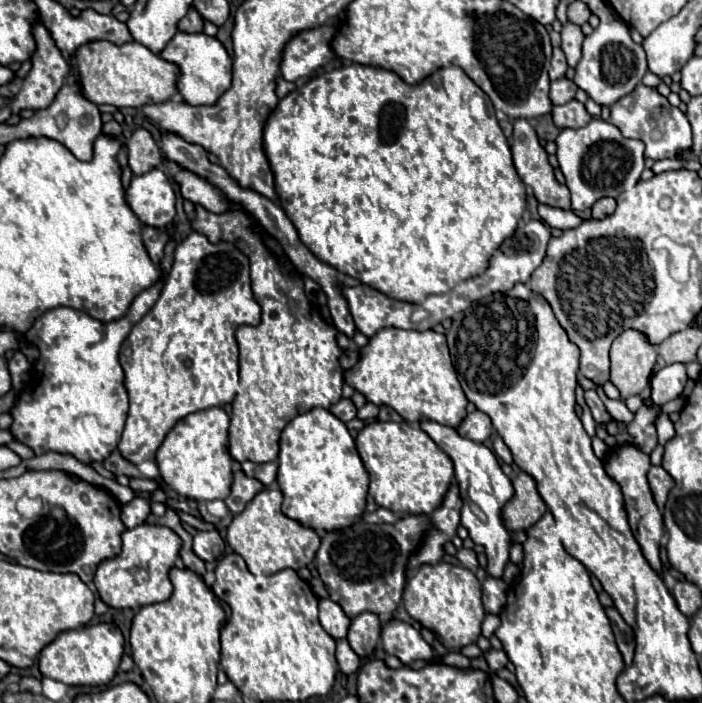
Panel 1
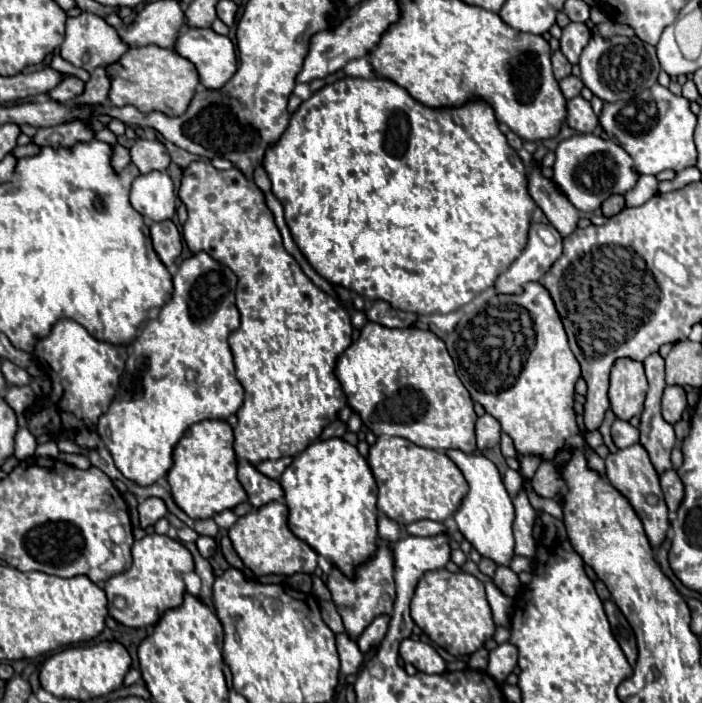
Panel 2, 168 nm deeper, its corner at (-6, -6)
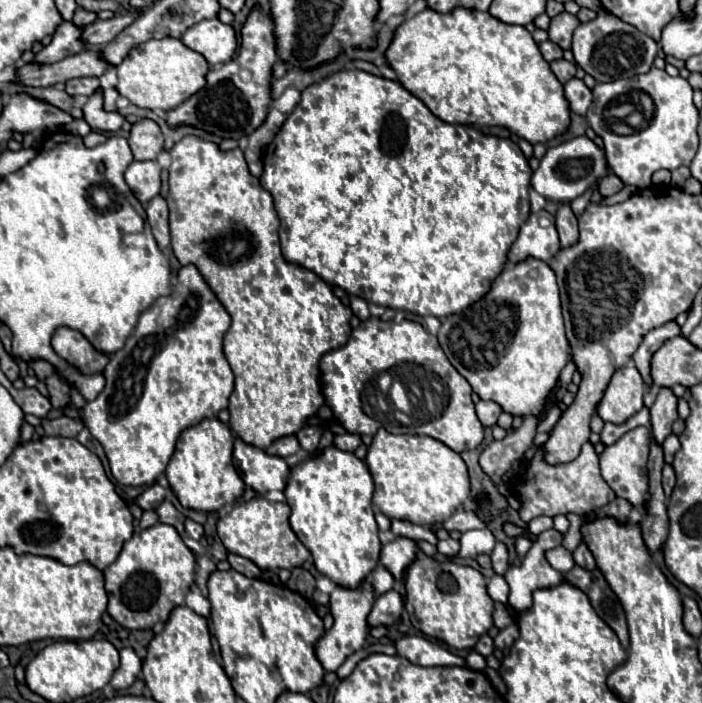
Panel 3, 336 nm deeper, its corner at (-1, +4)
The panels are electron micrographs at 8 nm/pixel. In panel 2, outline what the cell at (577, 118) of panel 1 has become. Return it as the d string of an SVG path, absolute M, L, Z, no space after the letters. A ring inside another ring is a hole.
M576 96L576 98L568 100L566 122L568 122L570 128L588 134L598 126L598 116L594 114L594 110L592 110L588 100L584 100L582 96Z

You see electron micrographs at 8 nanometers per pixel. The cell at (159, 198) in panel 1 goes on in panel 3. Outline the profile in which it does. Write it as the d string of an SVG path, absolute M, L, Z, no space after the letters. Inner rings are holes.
M155 160L131 162L125 170L125 182L141 204L159 196L161 190L161 166Z

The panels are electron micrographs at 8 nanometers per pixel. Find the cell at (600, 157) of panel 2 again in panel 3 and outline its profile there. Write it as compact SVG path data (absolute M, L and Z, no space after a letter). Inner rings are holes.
M575 136L571 140L561 142L559 146L547 150L539 168L533 172L531 184L547 200L573 202L575 198L583 196L589 188L595 188L607 172L609 172L609 166L607 166L607 156L605 156L603 148L599 148L587 136Z

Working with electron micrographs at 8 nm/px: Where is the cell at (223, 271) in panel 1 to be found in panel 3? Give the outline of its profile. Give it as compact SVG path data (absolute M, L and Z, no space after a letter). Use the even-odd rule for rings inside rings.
M187 264L177 272L173 292L159 298L147 308L127 338L125 346L111 354L103 372L107 384L103 392L85 404L85 426L101 442L111 474L117 482L129 486L149 486L157 480L175 450L177 436L183 428L197 424L203 418L215 418L229 404L229 396L235 388L235 376L223 354L223 336L229 330L231 316L201 276L195 264Z

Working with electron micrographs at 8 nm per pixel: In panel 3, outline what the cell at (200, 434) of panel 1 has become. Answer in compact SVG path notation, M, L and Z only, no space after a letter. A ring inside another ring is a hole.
M205 418L181 432L165 474L181 506L199 512L217 512L225 504L233 504L241 498L245 490L245 484L233 466L233 434L219 418Z

